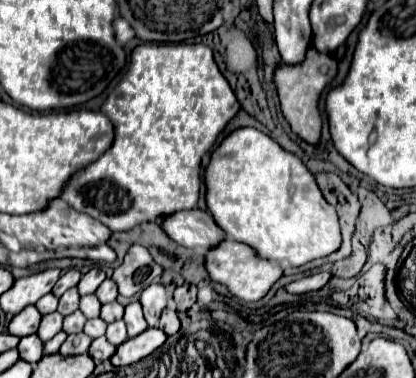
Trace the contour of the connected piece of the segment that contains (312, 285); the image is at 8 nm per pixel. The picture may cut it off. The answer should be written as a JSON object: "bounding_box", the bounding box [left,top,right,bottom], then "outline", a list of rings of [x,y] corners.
{"bounding_box":[285,273,331,295],"outline":[[[317,273],[317,275],[311,275],[311,277],[303,277],[299,281],[293,281],[285,289],[289,293],[301,295],[301,293],[309,293],[309,291],[317,291],[317,289],[325,287],[329,279],[331,279],[331,273]]]}

